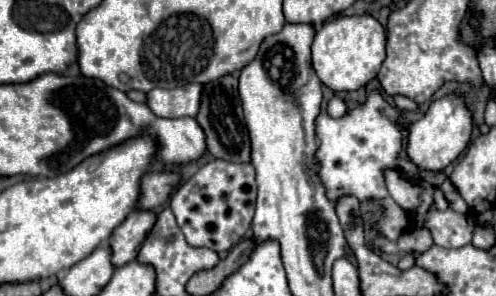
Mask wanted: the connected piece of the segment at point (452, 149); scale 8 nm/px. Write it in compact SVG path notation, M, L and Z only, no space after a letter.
M448 94L440 100L434 100L428 108L428 112L410 126L408 136L408 156L414 164L426 170L444 170L448 164L452 164L462 150L468 146L472 134L472 112L466 104L466 100L458 94Z

